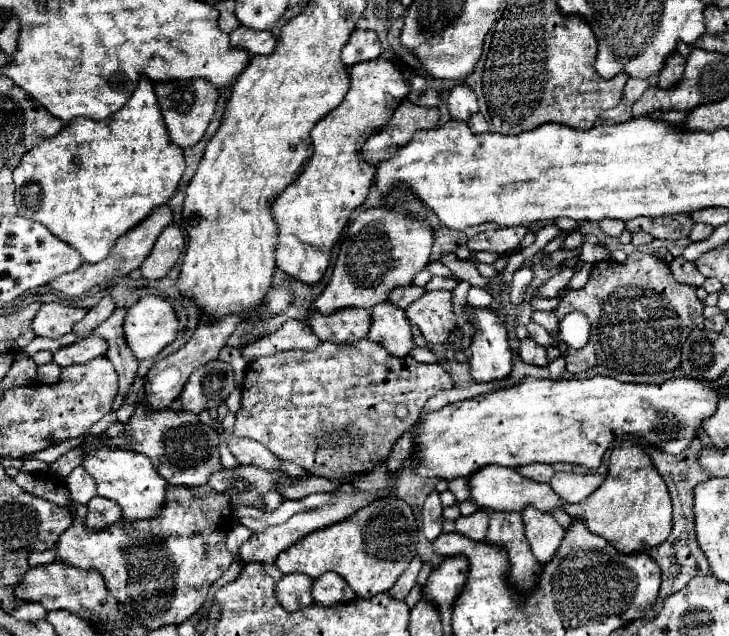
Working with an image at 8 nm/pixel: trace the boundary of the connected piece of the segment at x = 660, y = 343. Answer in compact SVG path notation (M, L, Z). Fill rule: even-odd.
M634 251L632 255L628 255L628 261L624 265L620 265L612 259L596 263L588 283L578 291L568 291L556 311L558 311L558 317L562 317L570 311L586 313L590 323L594 325L592 331L596 331L596 323L600 321L600 337L590 337L590 341L584 349L578 349L578 351L568 349L566 371L572 375L584 373L596 365L604 365L618 373L668 373L668 371L674 371L680 365L682 345L684 345L688 333L696 327L704 327L702 301L696 297L696 287L676 283L676 279L672 277L672 273L664 261L660 261L654 255L646 255L642 251Z

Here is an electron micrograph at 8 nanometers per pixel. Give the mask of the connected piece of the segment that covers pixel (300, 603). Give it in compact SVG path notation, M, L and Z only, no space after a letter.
M290 573L276 583L276 599L286 611L298 611L314 603L312 599L312 579L308 575Z

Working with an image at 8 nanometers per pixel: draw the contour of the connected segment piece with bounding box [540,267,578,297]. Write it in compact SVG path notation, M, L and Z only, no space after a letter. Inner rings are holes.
M564 267L564 269L560 269L558 275L554 275L552 279L548 279L548 281L540 287L540 295L542 295L542 297L556 297L564 287L568 287L568 281L574 277L576 271L578 271L578 269L574 269L574 267Z

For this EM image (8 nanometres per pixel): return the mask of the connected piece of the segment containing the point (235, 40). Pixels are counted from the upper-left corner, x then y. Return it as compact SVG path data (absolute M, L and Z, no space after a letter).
M240 25L236 31L230 33L232 47L240 47L250 55L268 55L276 47L276 39L270 31L256 31L250 27Z

